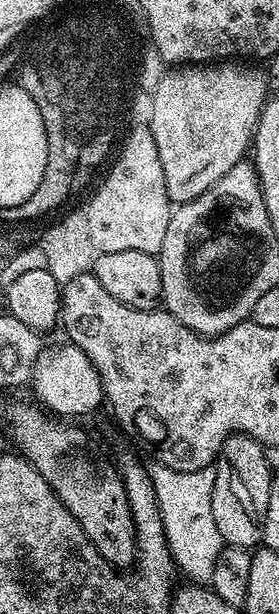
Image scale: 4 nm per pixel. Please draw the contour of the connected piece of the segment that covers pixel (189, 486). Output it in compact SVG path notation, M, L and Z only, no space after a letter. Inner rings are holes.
M161 463L149 466L150 478L156 487L156 499L160 503L160 515L164 523L164 535L168 539L170 554L177 572L186 576L190 583L208 583L212 579L212 570L216 568L216 555L220 555L223 547L220 531L216 531L216 519L212 516L212 487L214 486L213 468L200 471L176 471Z

